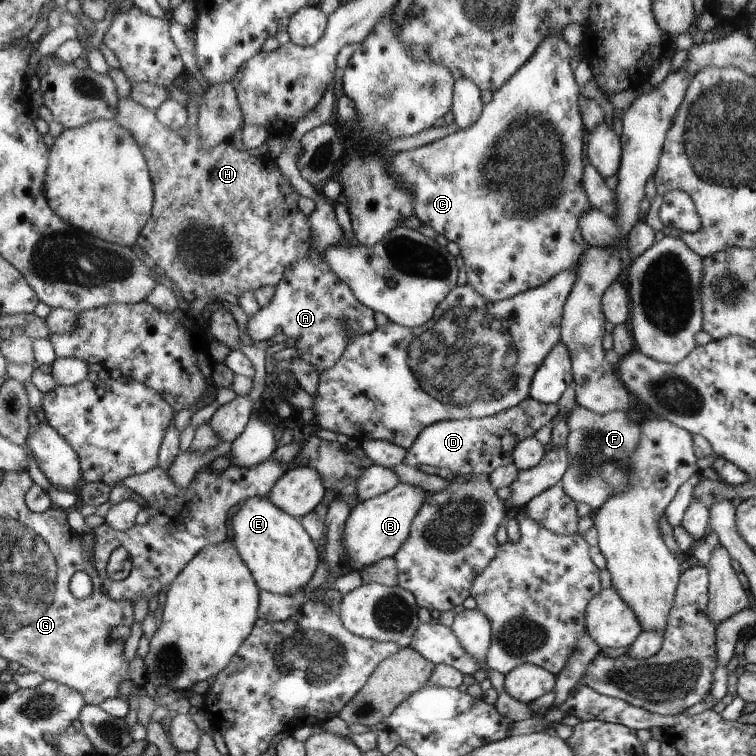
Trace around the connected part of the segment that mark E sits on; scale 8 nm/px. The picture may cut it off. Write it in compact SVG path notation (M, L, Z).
M270 494L267 496L250 496L239 505L240 509L229 521L232 522L230 532L234 535L233 541L236 549L242 554L243 560L248 564L248 569L254 574L256 584L260 586L261 591L294 596L300 588L307 586L319 564L317 543L314 538L307 532L301 518L291 516L286 510L276 505Z

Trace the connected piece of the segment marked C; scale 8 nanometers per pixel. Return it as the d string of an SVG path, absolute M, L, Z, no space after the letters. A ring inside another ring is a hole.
M558 34L548 36L524 67L520 68L499 91L493 92L492 100L484 106L483 113L476 123L424 146L398 152L387 162L388 172L392 176L396 174L398 176L396 180L400 180L400 184L404 182L404 186L408 186L408 192L412 192L412 196L415 197L414 216L418 217L423 225L432 227L438 235L445 236L449 241L458 244L461 251L460 259L468 276L468 284L488 302L494 303L547 284L548 280L555 279L560 272L570 270L579 264L583 253L589 248L583 238L580 220L592 210L593 205L584 185L585 173L582 172L584 170L584 130L582 130L583 116L580 116L580 110L578 110L580 88L570 68L572 58L581 56L582 50L584 50L582 45L568 46L563 36Z

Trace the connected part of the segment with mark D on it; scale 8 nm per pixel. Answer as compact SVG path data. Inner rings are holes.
M528 397L523 403L516 404L506 411L493 416L466 418L466 420L442 420L430 424L420 432L419 437L408 448L406 462L408 466L417 467L422 464L440 468L448 468L455 475L491 474L496 468L512 464L515 449L525 439L534 437L542 426L548 425L559 412L556 403L542 404Z

